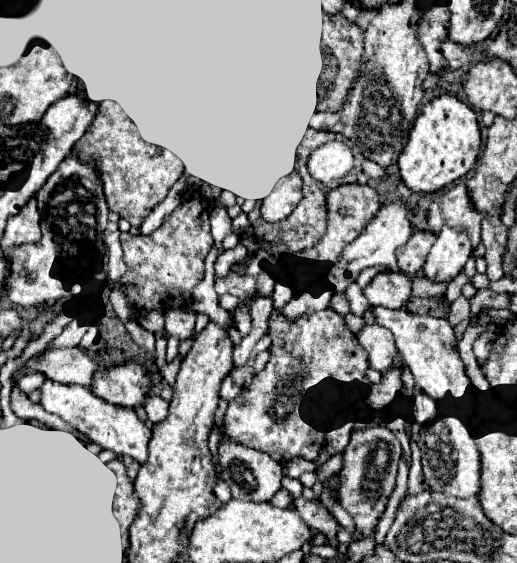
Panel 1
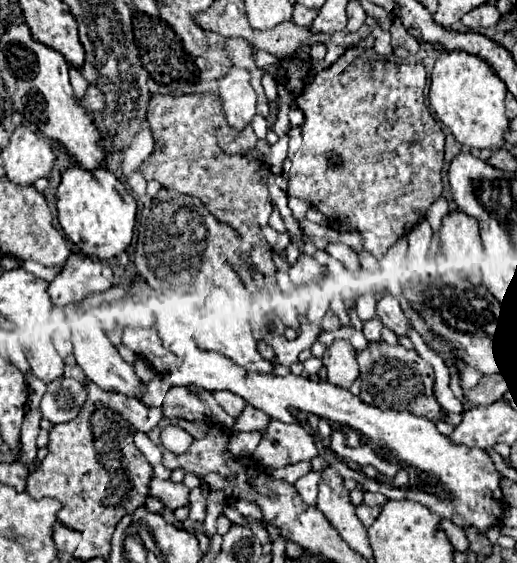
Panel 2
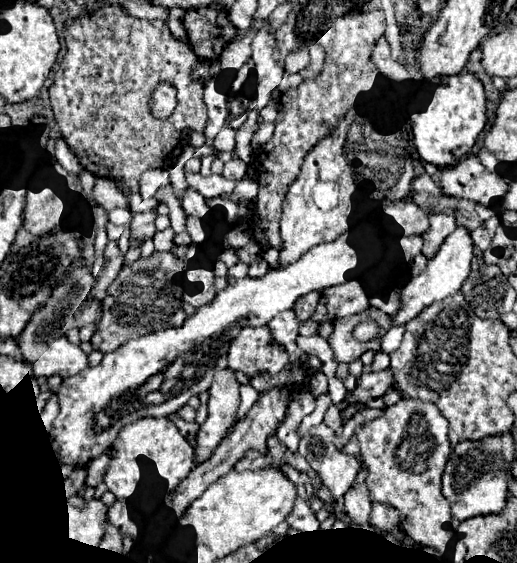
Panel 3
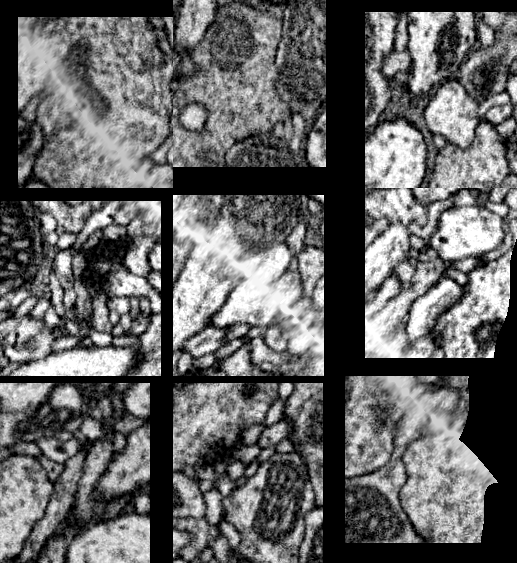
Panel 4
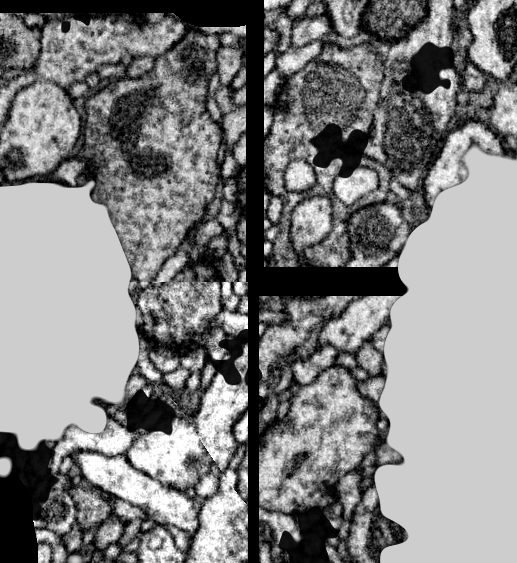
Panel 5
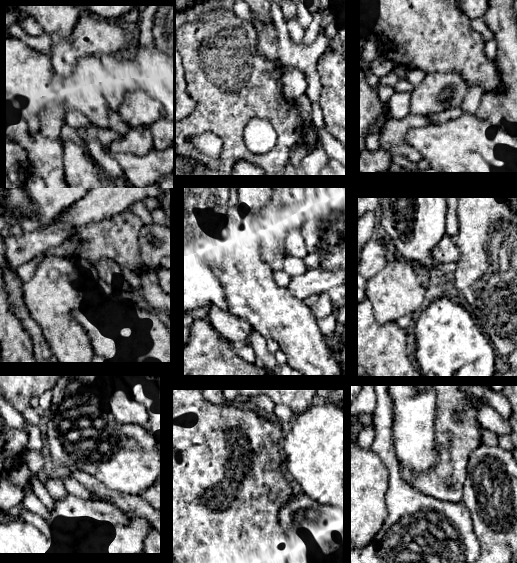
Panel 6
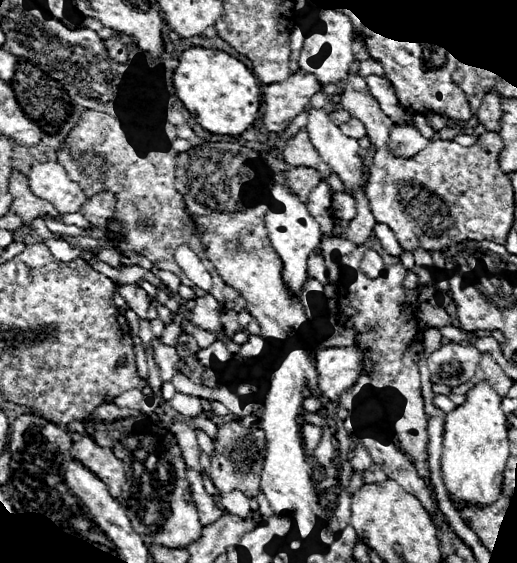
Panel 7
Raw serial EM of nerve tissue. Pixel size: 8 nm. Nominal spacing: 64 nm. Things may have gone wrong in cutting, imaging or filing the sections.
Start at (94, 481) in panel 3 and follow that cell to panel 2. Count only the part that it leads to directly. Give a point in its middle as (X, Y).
(456, 537)

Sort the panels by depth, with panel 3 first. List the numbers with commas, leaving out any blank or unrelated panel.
3, 2, 7, 4, 6, 5, 1

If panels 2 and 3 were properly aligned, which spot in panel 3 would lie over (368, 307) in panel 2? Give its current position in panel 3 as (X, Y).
(161, 224)

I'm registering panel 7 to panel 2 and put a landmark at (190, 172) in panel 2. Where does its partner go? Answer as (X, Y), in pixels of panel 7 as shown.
(150, 173)

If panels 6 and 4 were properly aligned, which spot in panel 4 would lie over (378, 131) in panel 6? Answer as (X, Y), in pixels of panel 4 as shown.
(234, 533)

